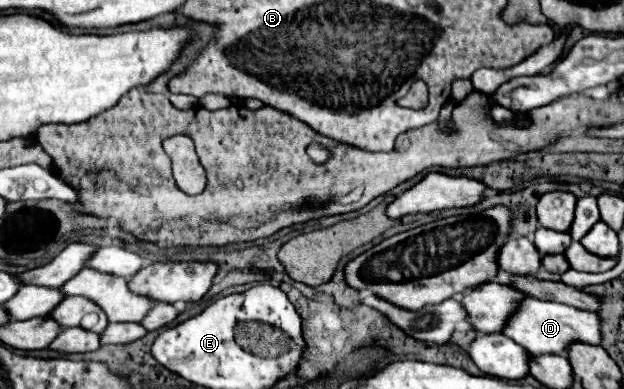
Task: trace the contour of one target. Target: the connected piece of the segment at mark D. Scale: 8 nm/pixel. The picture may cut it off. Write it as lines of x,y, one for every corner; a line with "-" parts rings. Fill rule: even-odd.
528,297
524,301
524,305
512,315
508,325
504,327
504,335
518,341
518,345
528,349
532,355
540,355
540,353
566,355
568,345
572,345
572,341
584,341
588,345
600,345
602,323
600,323
598,313
580,311
580,309
564,305
564,303
540,301
540,299

